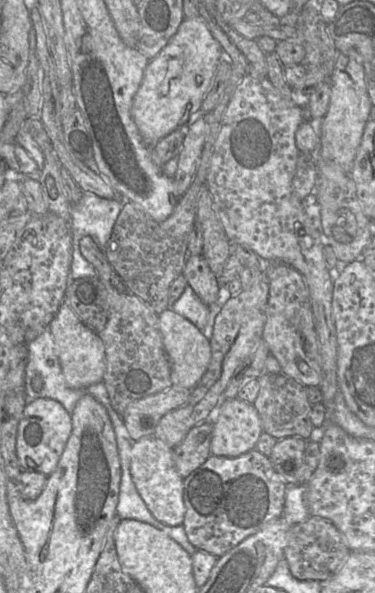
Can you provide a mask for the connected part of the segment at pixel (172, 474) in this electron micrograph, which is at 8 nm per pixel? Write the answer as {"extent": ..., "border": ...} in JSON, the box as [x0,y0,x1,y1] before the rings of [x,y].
{"extent":[130,436,186,526],"border":[[[155,436],[135,441],[131,449],[130,472],[136,489],[154,518],[165,525],[182,526],[186,508],[183,479],[174,463],[174,450]]]}

